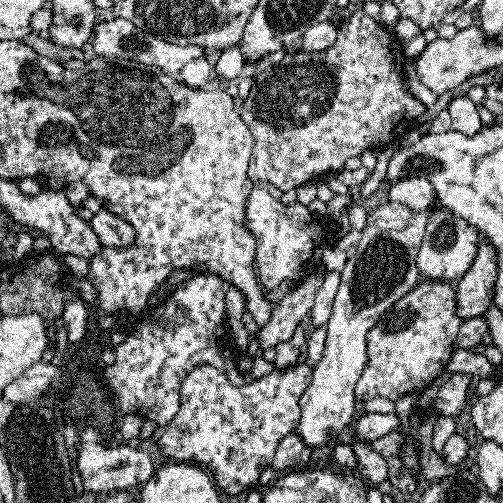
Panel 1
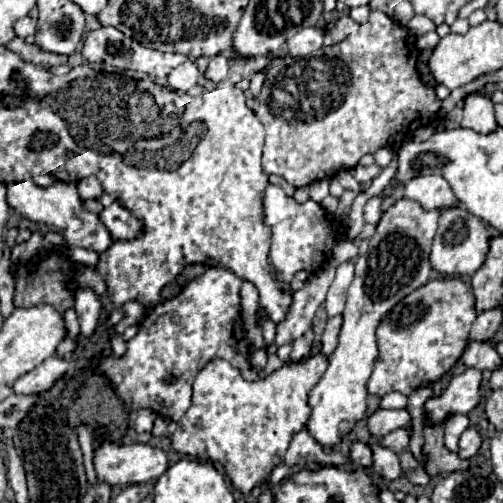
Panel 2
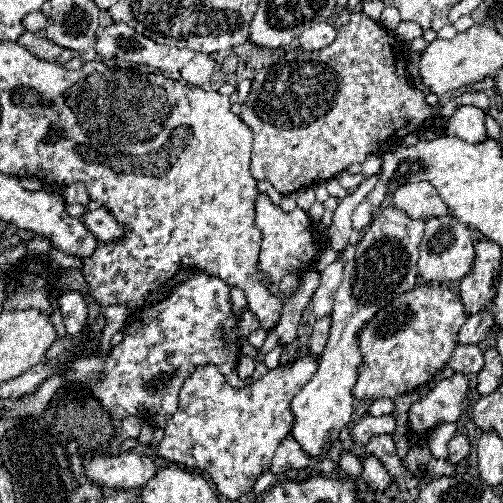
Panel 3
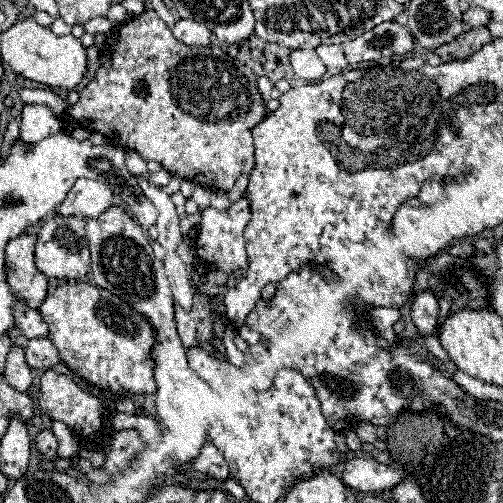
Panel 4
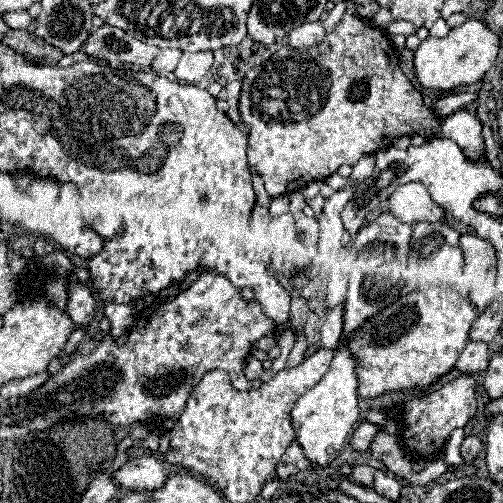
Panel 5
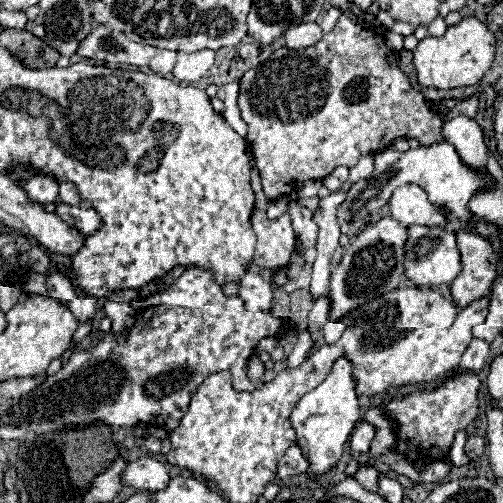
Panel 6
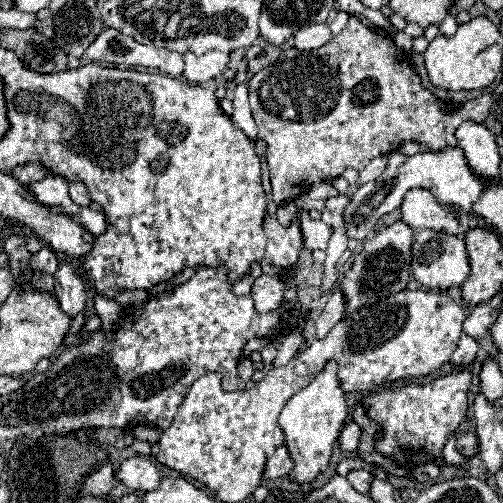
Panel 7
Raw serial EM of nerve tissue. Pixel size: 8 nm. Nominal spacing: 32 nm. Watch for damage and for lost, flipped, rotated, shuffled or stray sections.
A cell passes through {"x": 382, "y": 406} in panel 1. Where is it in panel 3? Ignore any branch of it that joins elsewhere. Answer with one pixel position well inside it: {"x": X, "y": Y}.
{"x": 380, "y": 407}

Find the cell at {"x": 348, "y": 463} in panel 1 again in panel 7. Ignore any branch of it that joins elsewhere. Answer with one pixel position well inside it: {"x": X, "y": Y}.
{"x": 361, "y": 480}

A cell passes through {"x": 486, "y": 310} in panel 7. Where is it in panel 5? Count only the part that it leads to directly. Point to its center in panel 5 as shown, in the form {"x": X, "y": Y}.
{"x": 489, "y": 324}

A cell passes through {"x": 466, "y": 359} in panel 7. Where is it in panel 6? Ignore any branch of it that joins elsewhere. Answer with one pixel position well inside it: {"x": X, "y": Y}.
{"x": 476, "y": 359}

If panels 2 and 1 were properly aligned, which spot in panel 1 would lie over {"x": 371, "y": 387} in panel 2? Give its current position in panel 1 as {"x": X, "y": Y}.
{"x": 358, "y": 392}

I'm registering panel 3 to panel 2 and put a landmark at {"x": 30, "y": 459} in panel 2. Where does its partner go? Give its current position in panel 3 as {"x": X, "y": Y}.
{"x": 17, "y": 464}

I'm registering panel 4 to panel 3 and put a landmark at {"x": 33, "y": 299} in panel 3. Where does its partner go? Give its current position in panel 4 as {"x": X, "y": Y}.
{"x": 464, "y": 303}

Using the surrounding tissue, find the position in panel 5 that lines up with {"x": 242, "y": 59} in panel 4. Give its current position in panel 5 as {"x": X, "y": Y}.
{"x": 257, "y": 61}

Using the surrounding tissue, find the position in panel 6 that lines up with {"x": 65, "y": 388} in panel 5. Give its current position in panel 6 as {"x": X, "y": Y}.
{"x": 67, "y": 387}

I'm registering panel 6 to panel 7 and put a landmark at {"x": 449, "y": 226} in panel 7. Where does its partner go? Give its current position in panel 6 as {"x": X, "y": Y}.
{"x": 439, "y": 225}

